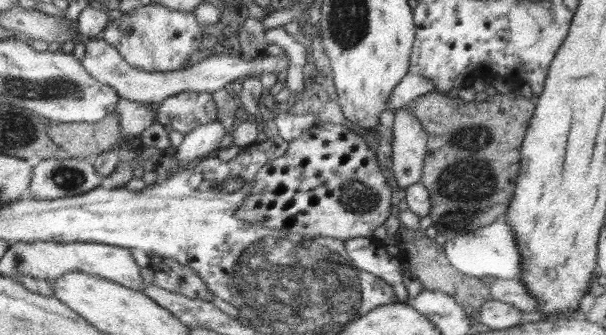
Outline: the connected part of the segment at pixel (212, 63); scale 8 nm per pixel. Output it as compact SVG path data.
M100 38L89 39L86 43L85 55L82 62L85 68L100 83L110 84L118 95L130 101L139 101L140 103L161 103L168 97L182 92L208 92L213 94L215 91L229 88L236 79L241 80L248 75L259 75L261 73L280 73L287 71L291 66L289 56L268 56L264 54L260 57L252 58L245 61L240 56L231 56L222 53L214 53L205 57L201 62L190 66L189 68L176 71L156 72L143 70L131 66L122 56L121 53L110 45L107 41Z

